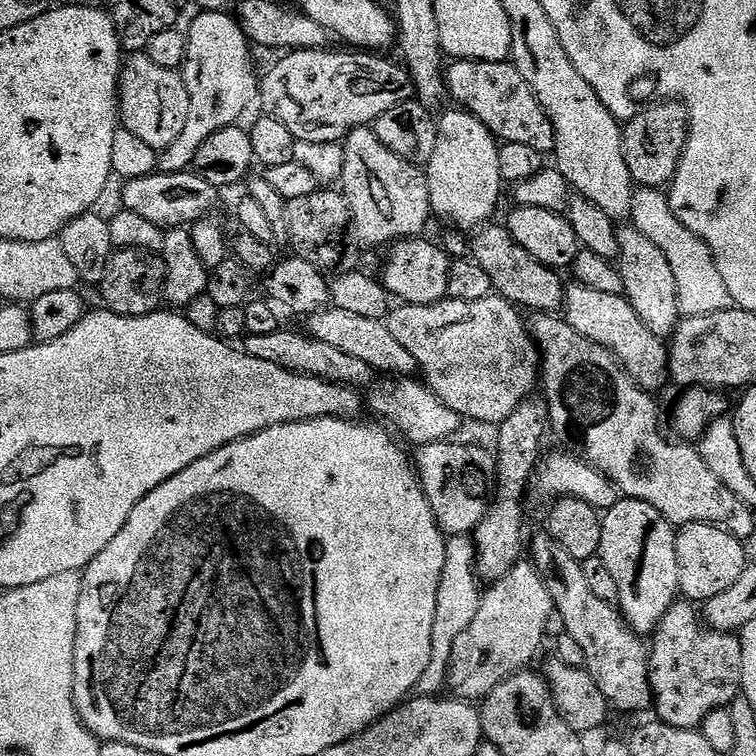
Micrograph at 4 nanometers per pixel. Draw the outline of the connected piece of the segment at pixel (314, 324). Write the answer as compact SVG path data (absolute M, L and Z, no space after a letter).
M329 306L307 317L306 324L308 324L307 335L318 338L318 342L326 342L337 350L342 350L342 354L351 354L354 358L366 362L366 366L370 366L373 373L408 378L417 371L414 358L410 358L410 352L404 346L399 345L394 339L394 334L390 334L384 320L362 318L361 315L350 314L347 310Z

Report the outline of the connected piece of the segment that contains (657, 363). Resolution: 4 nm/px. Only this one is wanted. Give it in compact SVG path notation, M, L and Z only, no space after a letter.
M573 283L564 293L563 319L568 321L582 338L590 338L590 342L598 342L598 346L612 353L620 367L628 373L630 379L645 392L653 394L663 386L668 375L668 352L661 337L646 330L646 322L638 318L634 306L623 296L602 294L598 290L590 290L590 286Z

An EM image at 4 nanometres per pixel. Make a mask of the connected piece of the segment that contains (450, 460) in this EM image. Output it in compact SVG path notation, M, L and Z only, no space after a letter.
M441 442L439 444L422 444L415 449L414 467L424 488L426 498L434 510L434 518L440 524L441 532L448 536L467 536L475 533L476 527L488 512L490 503L490 481L496 475L496 458L491 451L479 448L476 444L452 444L456 442Z

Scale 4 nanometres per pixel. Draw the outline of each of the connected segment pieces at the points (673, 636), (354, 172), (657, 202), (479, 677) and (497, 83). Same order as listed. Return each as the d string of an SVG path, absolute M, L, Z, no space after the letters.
M677 599L651 637L650 675L655 719L678 730L695 732L706 714L728 708L741 695L740 637L730 632L715 632L705 626L701 609L693 601Z
M371 127L356 128L342 143L346 154L342 191L352 207L355 235L365 245L387 246L419 237L428 219L434 216L425 169L406 162L406 158L398 158L394 150L386 150Z
M636 188L632 203L631 227L637 228L662 254L666 254L666 262L670 262L670 270L674 270L674 282L678 282L678 306L681 317L705 316L711 312L721 312L733 307L730 290L726 290L726 282L722 282L722 274L704 242L698 239L670 210L667 195L659 188Z
M515 564L503 578L480 597L478 614L474 622L454 638L454 650L448 663L447 691L455 699L469 702L483 701L494 686L506 682L508 676L527 669L528 664L546 643L546 621L554 611L550 590L546 590L544 577L535 564Z
M452 60L444 77L448 83L449 97L453 101L456 99L463 111L481 120L497 141L506 144L519 142L545 154L555 153L556 135L546 110L542 110L530 82L526 82L526 78L522 78L522 74L518 74L508 60Z

